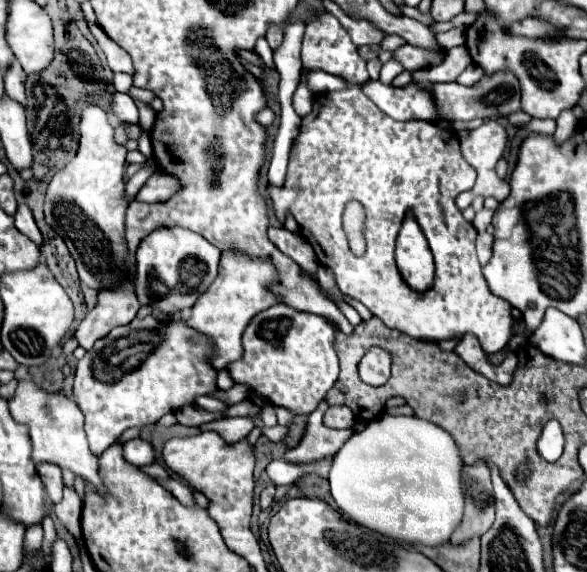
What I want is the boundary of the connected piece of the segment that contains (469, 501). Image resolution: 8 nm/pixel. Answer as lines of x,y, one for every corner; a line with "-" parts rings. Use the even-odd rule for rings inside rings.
479,462
475,466
465,466
463,470
463,492
465,492
465,516
461,526
451,538
453,546
485,534
495,518
493,506
493,486
487,464

